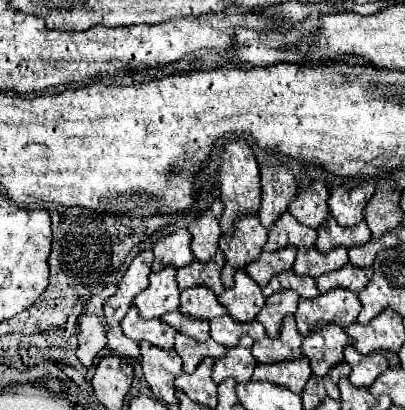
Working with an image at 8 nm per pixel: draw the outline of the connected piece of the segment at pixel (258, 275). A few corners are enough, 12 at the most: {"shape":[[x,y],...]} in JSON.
{"shape":[[288,247],[248,263],[246,273],[264,287],[270,277],[292,269],[297,249]]}

